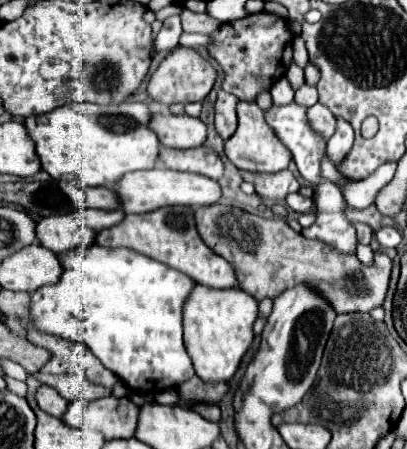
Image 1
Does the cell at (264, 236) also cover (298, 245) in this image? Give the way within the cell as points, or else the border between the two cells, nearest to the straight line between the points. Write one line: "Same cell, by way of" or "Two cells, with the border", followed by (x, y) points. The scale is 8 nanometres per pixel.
Same cell, by way of (283, 246)

